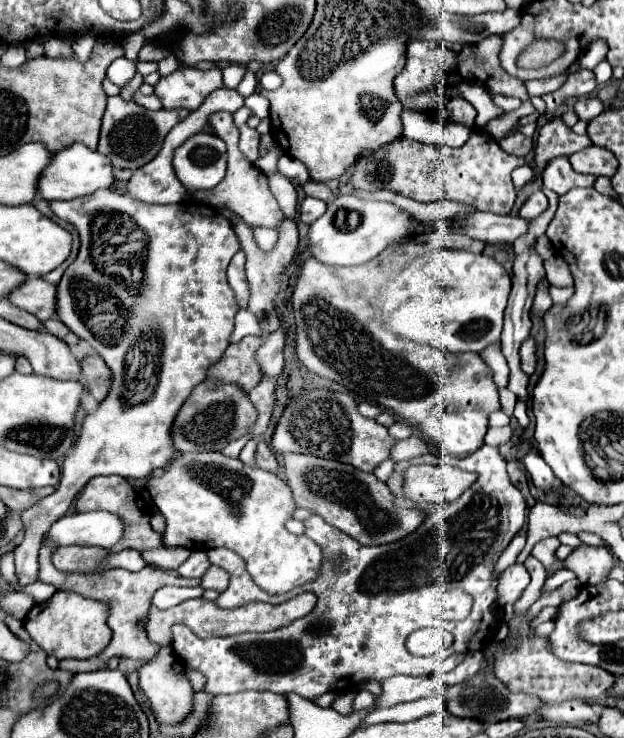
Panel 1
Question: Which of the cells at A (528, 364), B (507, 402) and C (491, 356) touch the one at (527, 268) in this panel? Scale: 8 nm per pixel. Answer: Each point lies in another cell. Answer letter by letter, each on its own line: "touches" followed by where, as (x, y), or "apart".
A: touches (519, 358)
B: touches (512, 391)
C: touches (506, 362)

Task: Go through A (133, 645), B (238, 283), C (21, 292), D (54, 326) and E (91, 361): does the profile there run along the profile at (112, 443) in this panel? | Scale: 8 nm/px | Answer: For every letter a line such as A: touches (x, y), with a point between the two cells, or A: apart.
A: touches (38, 563)
B: touches (229, 282)
C: touches (55, 301)
D: touches (68, 328)
E: touches (108, 370)

